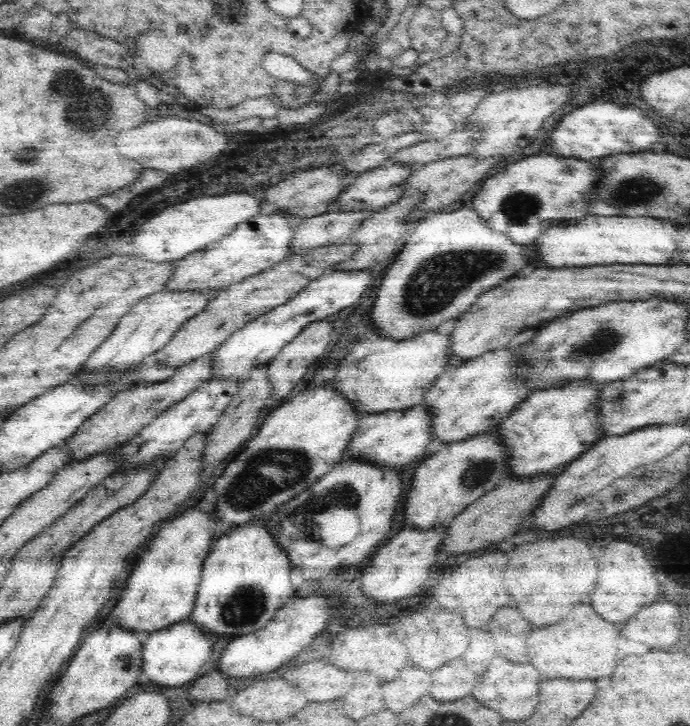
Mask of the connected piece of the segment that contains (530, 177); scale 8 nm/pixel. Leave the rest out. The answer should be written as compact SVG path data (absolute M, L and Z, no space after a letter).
M548 154L528 156L524 160L512 158L496 175L483 181L472 208L492 230L506 235L516 244L531 244L548 230L548 226L590 215L586 195L594 190L598 178L595 162L578 158Z

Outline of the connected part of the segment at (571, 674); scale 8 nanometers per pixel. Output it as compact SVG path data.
M602 618L590 620L584 626L578 626L572 620L564 620L560 624L530 632L526 646L532 664L538 668L540 674L548 678L574 678L574 680L604 678L614 674L616 658L618 658L618 650L616 650L618 636L620 636L620 628L616 628L616 624L606 622Z

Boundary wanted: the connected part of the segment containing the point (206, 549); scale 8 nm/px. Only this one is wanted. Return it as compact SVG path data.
M188 510L180 518L160 526L112 612L118 624L144 637L171 624L188 620L196 602L202 566L210 554L212 542L215 542L214 532L220 521L214 512Z

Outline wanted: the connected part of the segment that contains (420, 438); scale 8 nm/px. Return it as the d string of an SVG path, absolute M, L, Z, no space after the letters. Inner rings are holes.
M422 403L404 410L362 414L359 421L358 430L356 434L352 434L352 440L348 444L345 459L354 458L388 468L398 468L426 454L426 448L434 442L432 419Z

